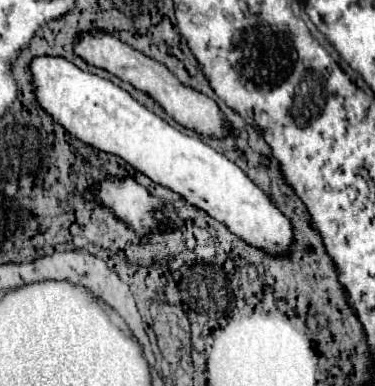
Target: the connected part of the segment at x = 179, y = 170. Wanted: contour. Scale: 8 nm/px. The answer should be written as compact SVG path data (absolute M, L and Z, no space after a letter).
M40 55L30 63L32 87L40 107L70 135L118 155L134 169L180 193L188 203L224 223L234 235L268 255L282 257L294 243L294 227L280 207L236 163L214 151L198 137L184 135L140 105L128 91L90 71L82 71L64 57Z

